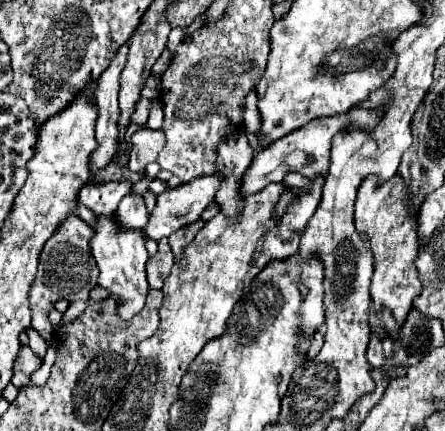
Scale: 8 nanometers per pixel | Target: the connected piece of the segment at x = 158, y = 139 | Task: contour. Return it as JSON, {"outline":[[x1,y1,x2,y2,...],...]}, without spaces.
{"outline":[[143,127,139,129,137,133,133,133,131,137,131,159,129,159,129,169,139,173,141,177,145,177,145,165,155,161,161,147,165,145,165,135,163,131,153,131,149,127]]}

